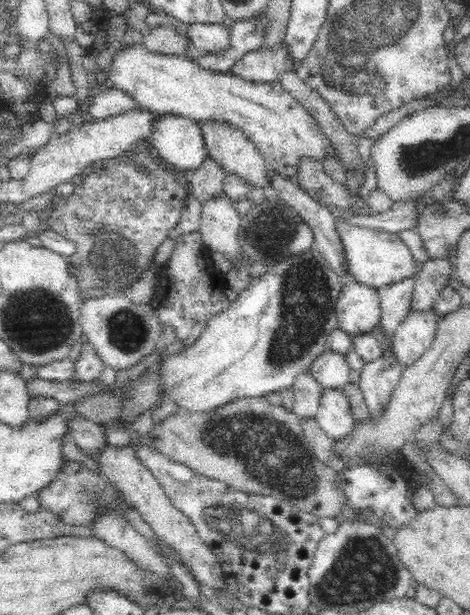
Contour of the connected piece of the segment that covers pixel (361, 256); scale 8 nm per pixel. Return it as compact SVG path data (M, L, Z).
M336 221L337 230L343 238L347 262L358 283L371 288L391 288L393 285L403 284L417 278L422 263L417 260L415 252L409 244L403 241L398 234L383 230L373 230L361 227L344 227L342 221Z

